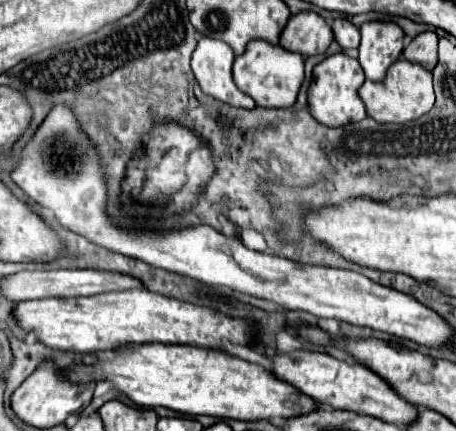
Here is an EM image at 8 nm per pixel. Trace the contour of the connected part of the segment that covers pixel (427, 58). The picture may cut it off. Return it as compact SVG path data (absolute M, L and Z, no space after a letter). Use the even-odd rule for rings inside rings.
M424 31L412 39L412 43L404 49L404 57L412 63L424 65L432 71L438 63L438 35L434 31Z

